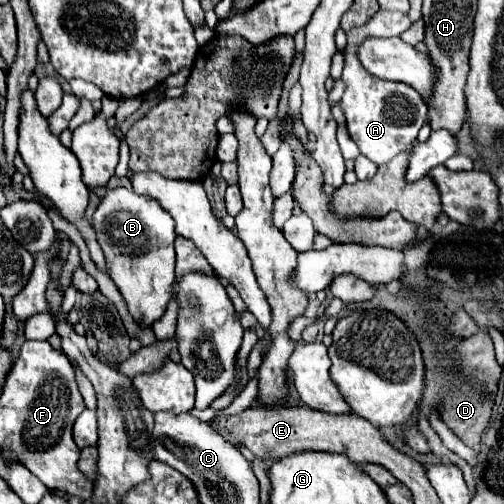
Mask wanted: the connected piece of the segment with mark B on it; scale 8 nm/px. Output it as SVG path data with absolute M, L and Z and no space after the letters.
M127 187L109 189L93 213L93 229L109 265L109 277L123 295L133 319L141 317L151 327L163 317L175 283L175 221L149 197L141 197Z

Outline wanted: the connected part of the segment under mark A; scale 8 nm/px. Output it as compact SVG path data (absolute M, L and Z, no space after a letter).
M379 9L367 25L355 27L347 31L347 47L345 47L345 67L343 67L343 81L345 81L345 93L341 99L341 109L347 119L347 131L351 139L357 143L359 151L375 161L375 165L389 163L397 153L407 151L417 141L417 133L427 121L427 107L423 103L423 97L405 83L395 81L383 81L379 77L373 77L371 73L365 73L363 65L357 59L357 47L365 37L397 37L403 31L411 27L411 21L405 13L397 11L383 11Z

